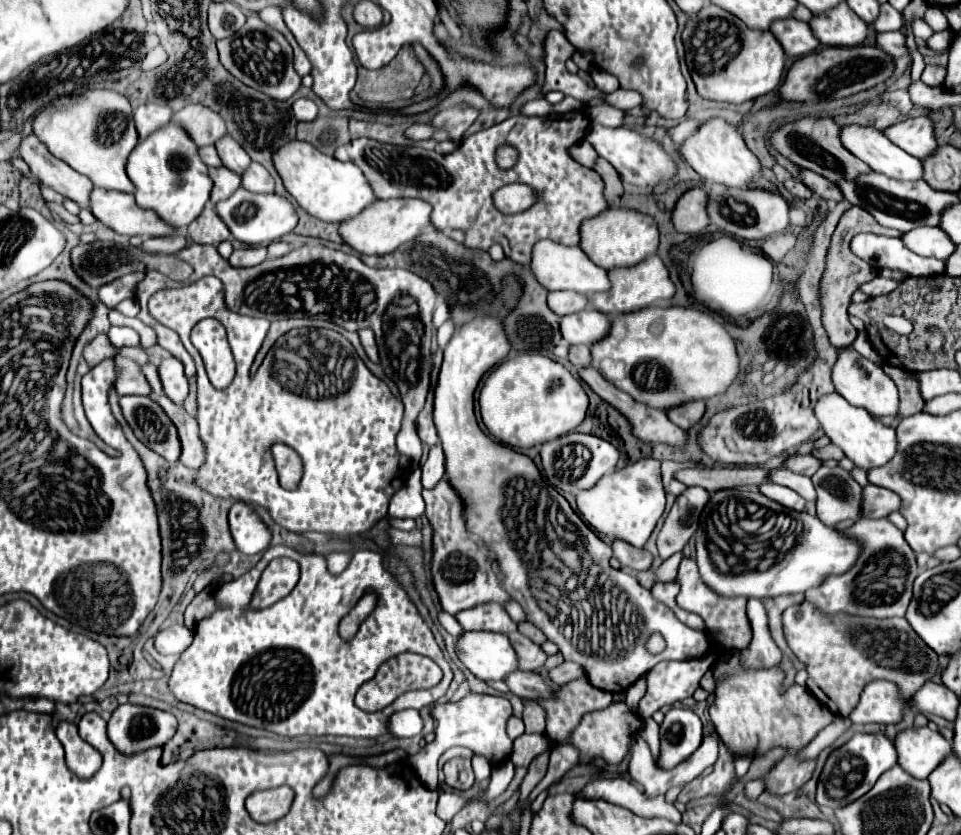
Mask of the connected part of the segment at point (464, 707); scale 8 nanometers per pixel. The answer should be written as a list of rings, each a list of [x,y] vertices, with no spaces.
[[[469,692],[455,704],[437,704],[433,708],[436,722],[435,740],[426,744],[423,749],[410,758],[411,765],[422,784],[433,790],[439,784],[438,761],[448,748],[465,746],[475,754],[485,756],[491,764],[501,762],[505,756],[513,752],[513,740],[507,736],[507,720],[511,718],[511,702],[503,696],[475,694]]]

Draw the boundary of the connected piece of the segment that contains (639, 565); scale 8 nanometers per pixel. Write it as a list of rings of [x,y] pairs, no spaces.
[[[613,540],[611,542],[611,550],[613,550],[613,556],[623,564],[623,566],[629,566],[629,568],[635,568],[635,570],[647,570],[653,562],[653,556],[643,550],[643,548],[635,548],[631,546],[629,542],[625,540]]]

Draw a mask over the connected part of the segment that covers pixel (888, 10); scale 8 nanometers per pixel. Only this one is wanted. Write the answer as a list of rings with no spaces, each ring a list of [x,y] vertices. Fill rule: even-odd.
[[[881,4],[881,16],[875,20],[873,28],[877,32],[889,32],[889,30],[901,30],[903,28],[903,18],[901,12],[897,12],[891,4]]]

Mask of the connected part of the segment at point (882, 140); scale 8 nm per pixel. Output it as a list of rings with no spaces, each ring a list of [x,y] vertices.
[[[843,126],[841,132],[843,146],[865,160],[875,172],[885,174],[895,180],[921,180],[923,162],[909,156],[905,150],[891,144],[891,140],[869,126]]]

